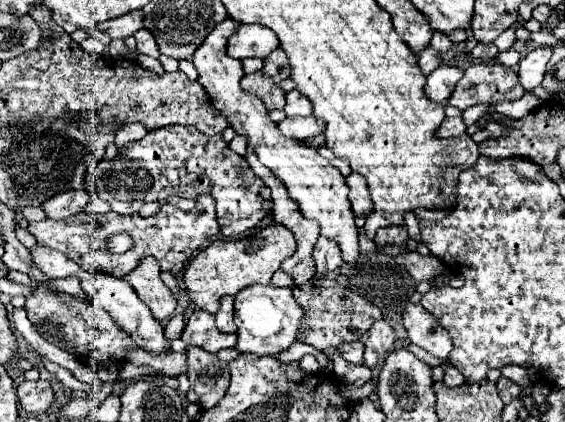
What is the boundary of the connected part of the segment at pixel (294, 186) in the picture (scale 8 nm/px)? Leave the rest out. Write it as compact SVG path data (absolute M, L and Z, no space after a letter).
M225 18L213 28L213 32L205 38L205 42L195 50L193 64L199 72L199 82L203 84L209 102L215 106L215 110L219 110L227 118L235 134L247 138L247 148L261 160L261 164L265 164L279 180L283 180L291 200L297 202L301 214L305 218L319 222L321 236L333 238L341 244L345 262L355 262L359 256L359 242L357 242L355 216L347 200L349 186L345 184L341 172L329 160L319 156L315 148L305 146L301 140L297 142L293 138L281 136L277 124L269 118L265 104L261 104L261 100L253 96L253 92L245 92L241 88L239 82L241 76L245 74L243 64L241 60L235 60L225 52L225 44L229 36L237 30L237 26L239 24L235 20Z

